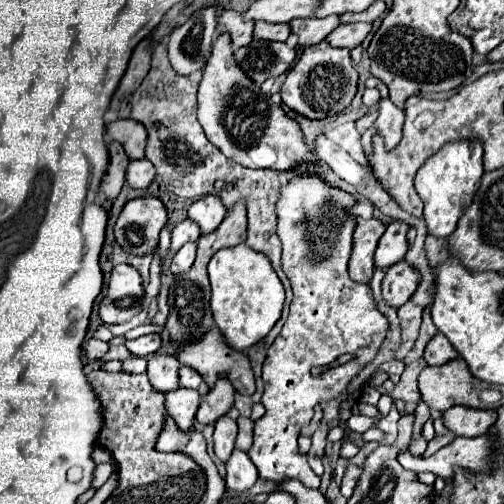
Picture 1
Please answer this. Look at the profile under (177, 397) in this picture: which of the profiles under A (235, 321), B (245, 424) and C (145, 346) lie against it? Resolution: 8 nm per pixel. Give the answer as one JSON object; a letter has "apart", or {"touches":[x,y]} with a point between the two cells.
{"A":"apart","B":"apart","C":"apart"}

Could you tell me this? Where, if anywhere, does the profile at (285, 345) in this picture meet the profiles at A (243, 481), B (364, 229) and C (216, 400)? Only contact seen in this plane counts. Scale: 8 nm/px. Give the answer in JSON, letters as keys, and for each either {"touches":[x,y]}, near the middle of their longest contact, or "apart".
{"A":{"touches":[254,464]},"B":{"touches":[350,258]},"C":"apart"}

